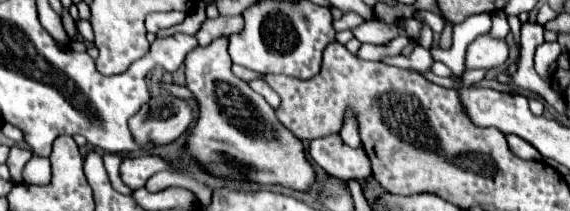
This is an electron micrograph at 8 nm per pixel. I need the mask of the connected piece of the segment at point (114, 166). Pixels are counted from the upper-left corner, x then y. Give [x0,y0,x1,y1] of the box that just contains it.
[103,152,131,194]

